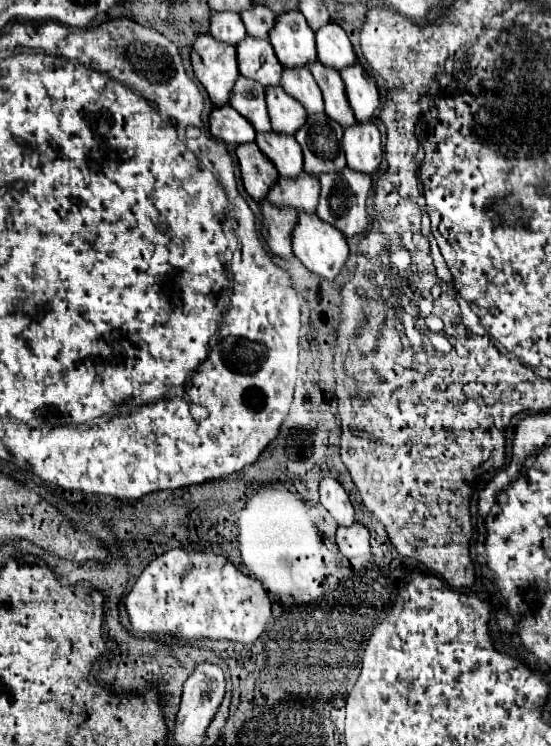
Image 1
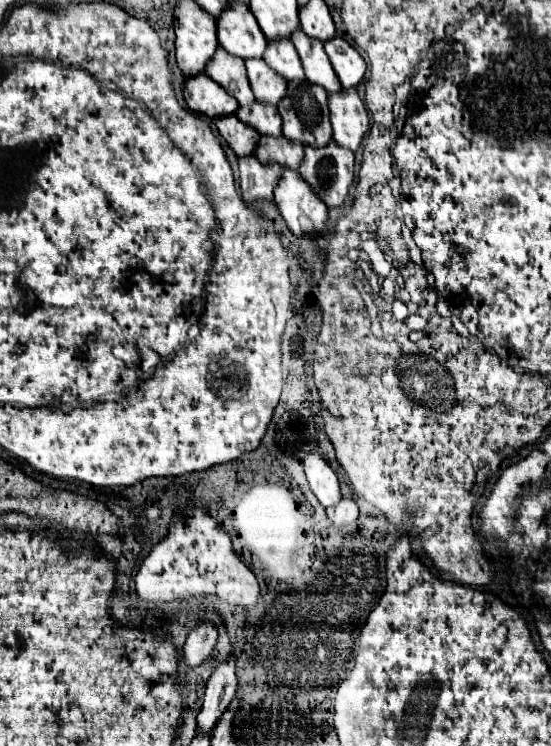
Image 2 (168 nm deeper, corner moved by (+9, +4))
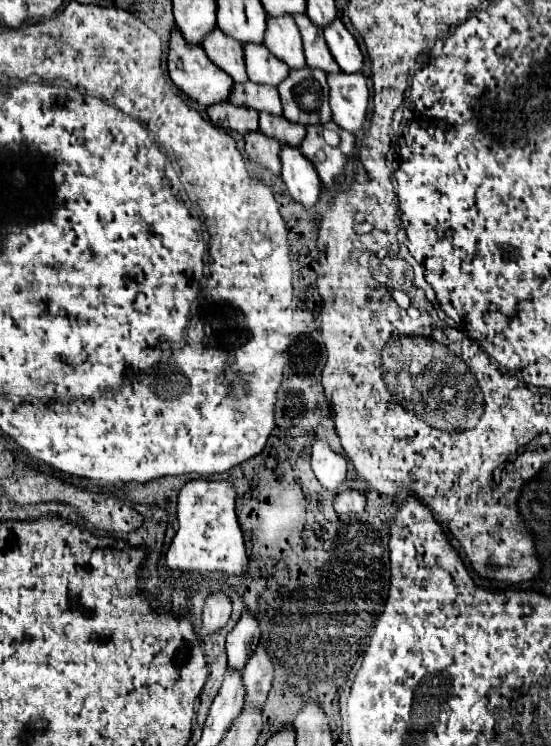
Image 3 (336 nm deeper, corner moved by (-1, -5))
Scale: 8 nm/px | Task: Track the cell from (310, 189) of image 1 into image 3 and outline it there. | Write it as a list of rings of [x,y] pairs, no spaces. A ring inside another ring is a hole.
[[[260,113],[260,133],[278,139],[282,145],[290,145],[290,147],[300,147],[300,143],[304,141],[306,129],[286,121],[284,117],[274,117],[270,113]]]

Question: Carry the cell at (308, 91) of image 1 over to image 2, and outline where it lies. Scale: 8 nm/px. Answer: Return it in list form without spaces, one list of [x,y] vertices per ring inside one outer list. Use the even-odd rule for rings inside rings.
[[[280,38],[280,40],[268,40],[266,52],[264,52],[264,62],[282,74],[286,80],[304,80],[304,70],[298,58],[298,52],[294,50],[294,44],[290,38]]]

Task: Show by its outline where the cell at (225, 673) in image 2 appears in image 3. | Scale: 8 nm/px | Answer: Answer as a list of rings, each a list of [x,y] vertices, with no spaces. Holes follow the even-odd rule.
[[[244,611],[238,625],[226,637],[228,669],[242,671],[244,663],[248,661],[248,655],[252,655],[252,651],[256,651],[258,641],[260,641],[258,623],[252,619],[252,615],[248,611]]]

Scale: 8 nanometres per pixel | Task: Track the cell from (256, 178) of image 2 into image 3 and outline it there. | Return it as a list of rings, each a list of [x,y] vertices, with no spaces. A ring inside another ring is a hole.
[[[248,133],[246,135],[246,155],[248,161],[252,163],[252,159],[256,159],[256,165],[270,171],[272,175],[280,175],[280,149],[282,145],[276,143],[276,139],[268,139],[264,135],[258,133]]]

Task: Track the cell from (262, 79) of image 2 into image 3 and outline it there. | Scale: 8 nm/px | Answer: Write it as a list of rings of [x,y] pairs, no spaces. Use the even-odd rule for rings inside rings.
[[[246,45],[244,47],[246,71],[252,83],[278,87],[290,73],[286,63],[276,59],[264,45]]]

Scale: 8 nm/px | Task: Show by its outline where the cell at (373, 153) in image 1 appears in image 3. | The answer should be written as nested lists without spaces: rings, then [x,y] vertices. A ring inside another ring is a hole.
[[[328,75],[332,119],[344,131],[358,135],[366,123],[370,91],[362,75]]]

